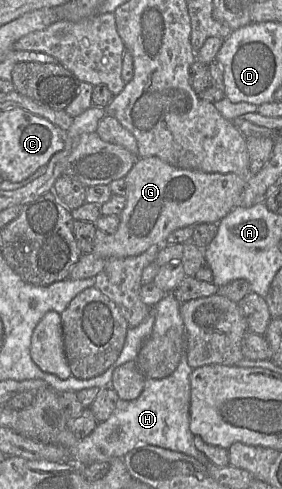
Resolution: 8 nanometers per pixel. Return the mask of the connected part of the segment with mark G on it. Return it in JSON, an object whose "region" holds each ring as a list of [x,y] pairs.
{"region":[[[139,157],[125,176],[126,206],[114,234],[96,229],[93,252],[106,260],[137,256],[151,246],[162,246],[175,230],[201,223],[218,224],[236,206],[248,175],[205,173],[174,167],[158,157]]]}

